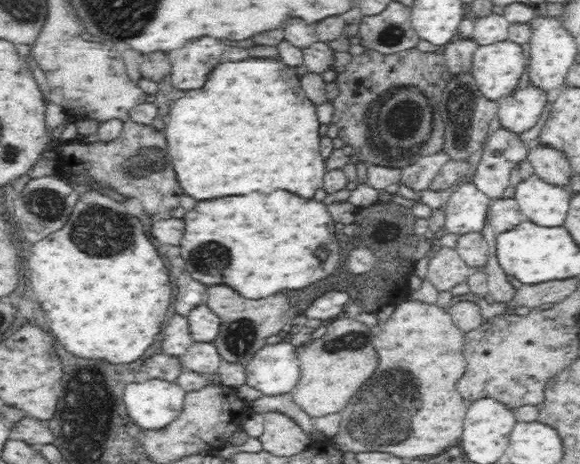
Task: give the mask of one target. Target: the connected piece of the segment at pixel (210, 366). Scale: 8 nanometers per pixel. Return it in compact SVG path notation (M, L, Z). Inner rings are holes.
M193 342L182 355L182 362L188 370L200 374L216 376L223 358L214 343Z

